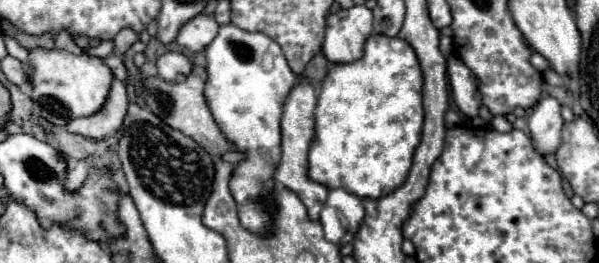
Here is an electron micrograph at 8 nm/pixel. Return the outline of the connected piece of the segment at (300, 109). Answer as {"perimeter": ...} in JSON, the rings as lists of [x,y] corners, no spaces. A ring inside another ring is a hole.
{"perimeter":[[[302,79],[288,95],[284,103],[284,113],[282,113],[282,159],[274,171],[274,181],[282,183],[286,189],[294,191],[300,201],[308,209],[308,217],[312,221],[320,221],[320,213],[324,209],[324,203],[328,199],[328,187],[312,181],[308,177],[308,151],[310,151],[310,139],[314,139],[314,103],[316,103],[316,89],[310,87],[308,79]]]}

